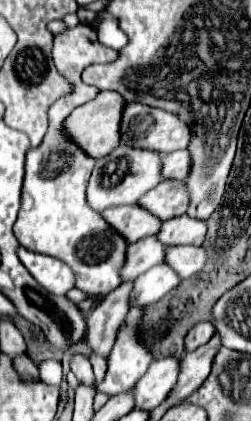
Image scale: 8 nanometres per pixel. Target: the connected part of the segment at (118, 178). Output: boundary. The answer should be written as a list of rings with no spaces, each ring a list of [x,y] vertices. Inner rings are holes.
[[[120,144],[114,152],[96,160],[86,194],[88,194],[90,206],[94,210],[102,212],[110,206],[138,202],[140,196],[144,196],[148,190],[152,190],[156,184],[160,184],[160,180],[162,180],[162,156],[158,152]]]

